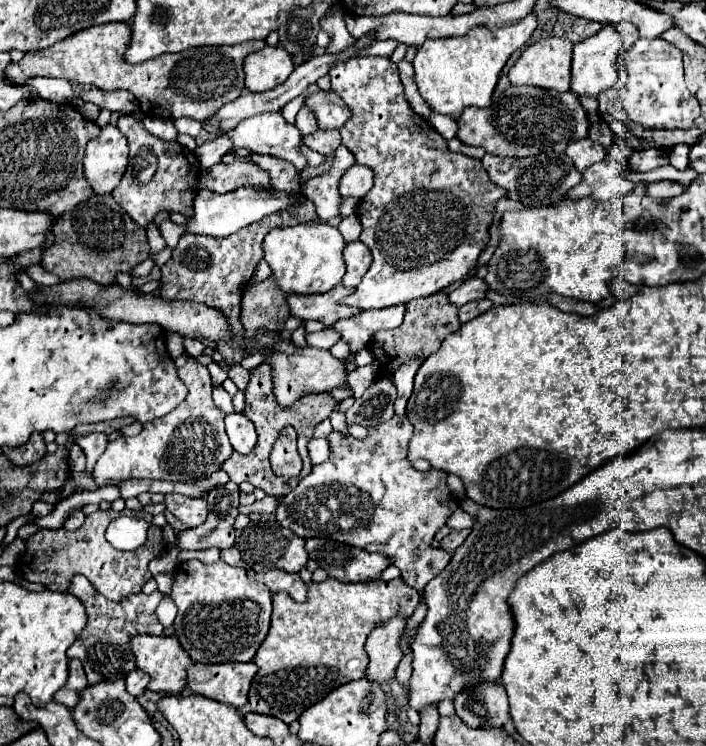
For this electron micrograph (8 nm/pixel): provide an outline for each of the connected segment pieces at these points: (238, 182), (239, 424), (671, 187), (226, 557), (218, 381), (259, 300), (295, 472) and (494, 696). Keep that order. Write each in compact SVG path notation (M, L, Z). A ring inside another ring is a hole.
M235 160L233 164L215 164L211 174L201 174L199 186L209 186L217 194L233 192L241 186L269 186L269 172L261 170L249 160Z
M231 412L225 416L225 432L233 450L237 450L239 454L249 454L249 450L253 450L257 442L253 422L241 412Z
M657 180L657 182L651 182L645 190L645 194L651 198L651 200L657 200L657 198L673 198L673 196L679 196L683 194L683 186L679 182L673 182L673 180Z
M231 546L227 550L221 550L221 560L227 562L229 566L239 566L241 564L241 556L239 556L237 546Z
M213 362L208 365L212 384L214 386L221 386L221 384L228 378L227 372L225 372L217 363Z
M269 276L263 282L251 282L241 300L241 322L245 336L253 336L257 330L281 332L283 320L289 316L285 294L275 286L275 278Z
M291 426L283 428L273 444L271 450L271 470L277 476L293 478L299 476L303 462L297 456L297 446L295 446L295 430Z
M477 682L455 696L455 712L473 728L503 726L509 720L507 692L497 682Z

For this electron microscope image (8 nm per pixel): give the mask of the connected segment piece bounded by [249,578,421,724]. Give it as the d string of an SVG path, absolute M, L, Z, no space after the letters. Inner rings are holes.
M327 578L325 582L311 582L307 586L305 602L295 602L285 592L275 592L271 600L271 626L261 648L253 656L259 670L251 680L249 708L289 724L309 706L323 700L331 690L363 678L369 662L363 646L369 632L393 616L411 616L421 594L401 578L369 584L345 584Z

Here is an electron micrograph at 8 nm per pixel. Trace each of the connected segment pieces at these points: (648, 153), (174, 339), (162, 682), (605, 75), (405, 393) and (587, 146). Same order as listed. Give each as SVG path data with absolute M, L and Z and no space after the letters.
M649 148L649 150L641 150L641 152L635 152L631 156L631 166L635 168L635 172L649 172L657 166L665 166L669 164L669 156L667 156L667 150L659 150L659 148Z
M167 332L165 334L165 344L167 344L167 352L169 352L169 356L173 360L179 358L185 352L183 350L183 338L179 334L175 334L175 332Z
M137 634L131 638L131 650L137 666L151 676L149 690L179 694L185 688L185 670L193 660L175 636Z
M605 24L597 34L585 38L573 46L573 66L571 66L571 90L579 96L597 96L599 92L617 84L621 54L621 34L615 24Z
M413 358L405 364L401 364L393 374L393 382L395 382L397 394L399 394L395 400L395 414L399 414L399 416L405 414L405 404L413 392L413 376L415 376L417 368L421 366L421 362L423 362L421 358Z
M581 138L581 140L571 142L571 144L567 146L565 154L573 160L575 168L577 168L579 172L583 172L585 168L593 166L595 162L601 162L601 160L605 158L607 150L605 150L601 144L593 142L591 138Z

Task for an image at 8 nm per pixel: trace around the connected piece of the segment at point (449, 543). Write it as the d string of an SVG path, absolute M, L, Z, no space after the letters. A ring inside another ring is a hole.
M451 530L449 536L445 536L445 538L441 540L439 548L447 550L447 552L453 552L453 550L457 550L457 548L465 542L467 534L469 534L469 530Z

